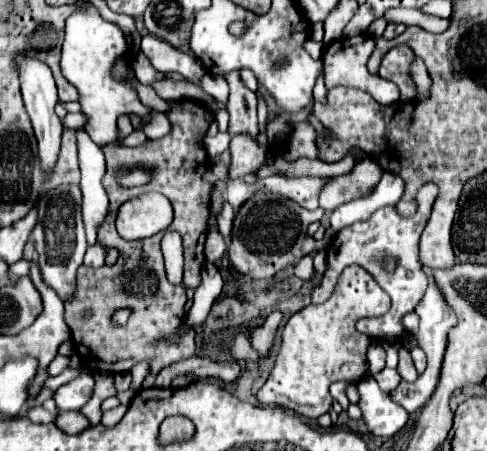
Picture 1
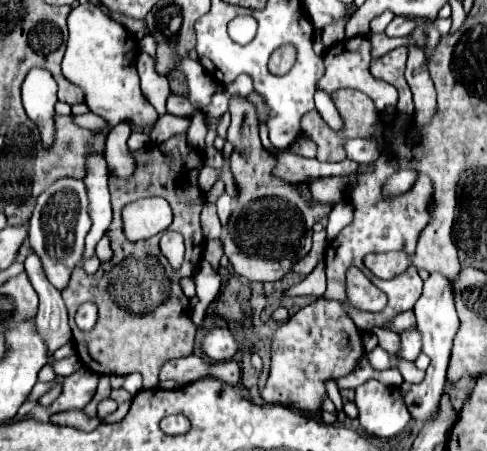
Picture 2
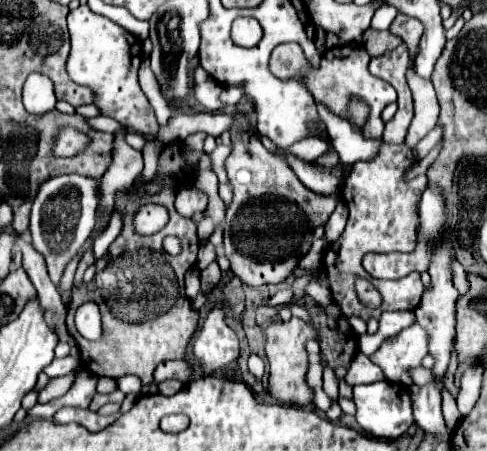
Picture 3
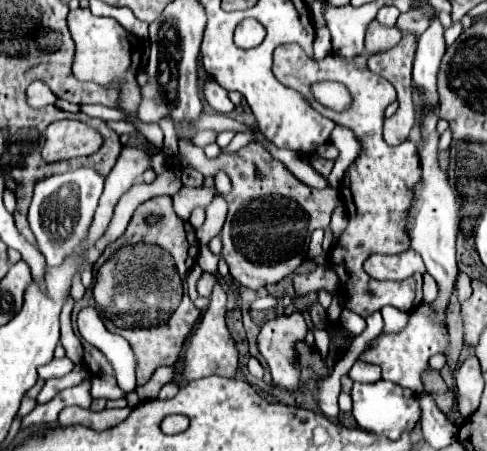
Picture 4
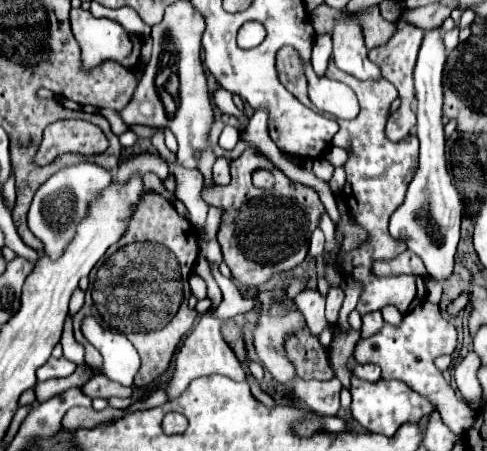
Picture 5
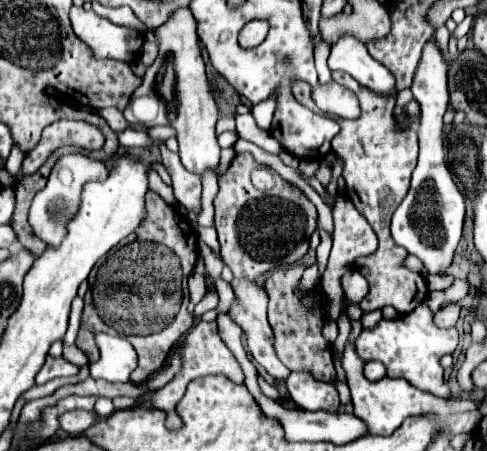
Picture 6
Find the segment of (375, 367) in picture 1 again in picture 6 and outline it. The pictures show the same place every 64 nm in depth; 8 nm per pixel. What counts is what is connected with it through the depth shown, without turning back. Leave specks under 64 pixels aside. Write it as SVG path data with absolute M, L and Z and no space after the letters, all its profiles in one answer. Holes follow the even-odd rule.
M418 304L410 314L402 314L396 320L380 320L376 328L364 328L356 338L356 352L368 360L380 360L386 366L386 374L390 378L404 378L412 386L434 392L436 396L446 398L446 386L442 380L444 368L440 366L440 358L444 354L452 354L458 346L456 328L436 328L432 322L432 312L426 304ZM438 378L438 380L434 380Z

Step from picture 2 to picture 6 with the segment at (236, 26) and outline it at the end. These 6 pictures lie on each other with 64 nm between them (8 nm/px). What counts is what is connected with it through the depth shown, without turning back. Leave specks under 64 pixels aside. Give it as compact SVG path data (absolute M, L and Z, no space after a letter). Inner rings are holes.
M254 20L244 24L244 28L240 30L240 46L242 48L252 48L258 46L260 42L264 42L268 34L268 22L266 20Z

